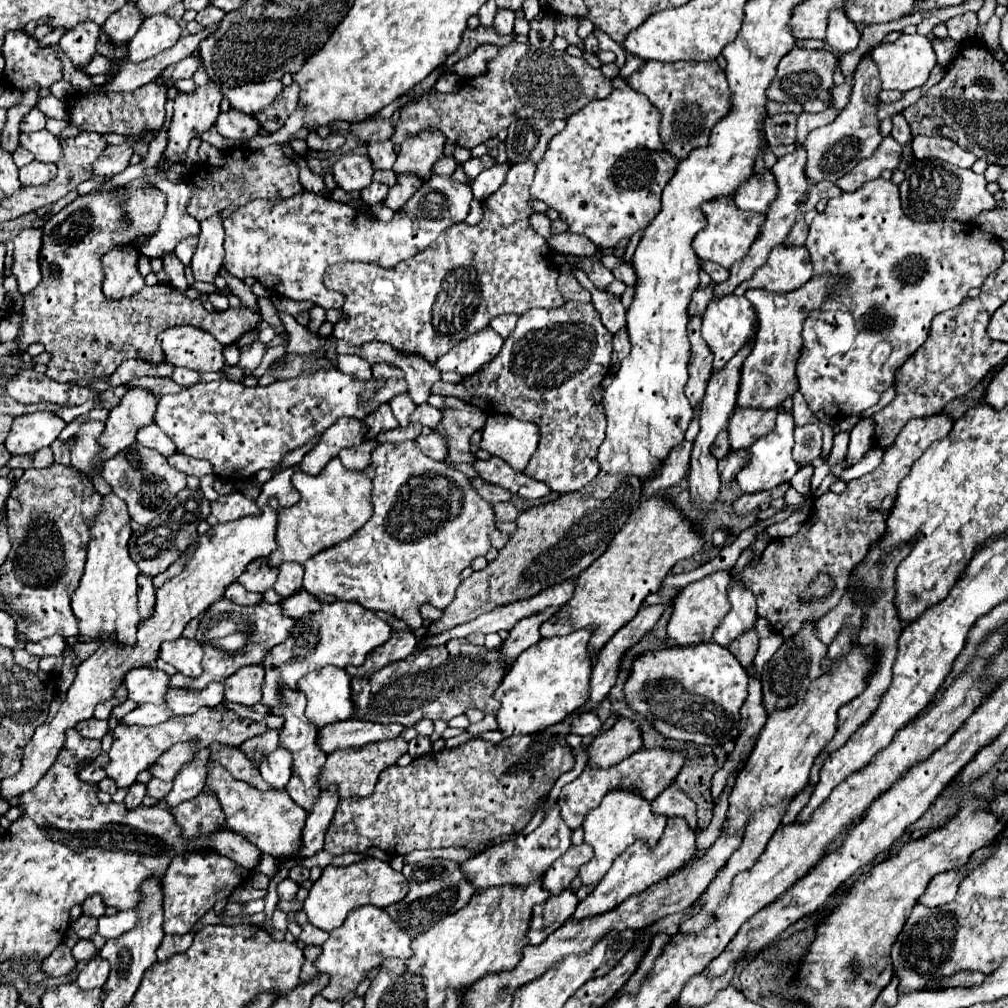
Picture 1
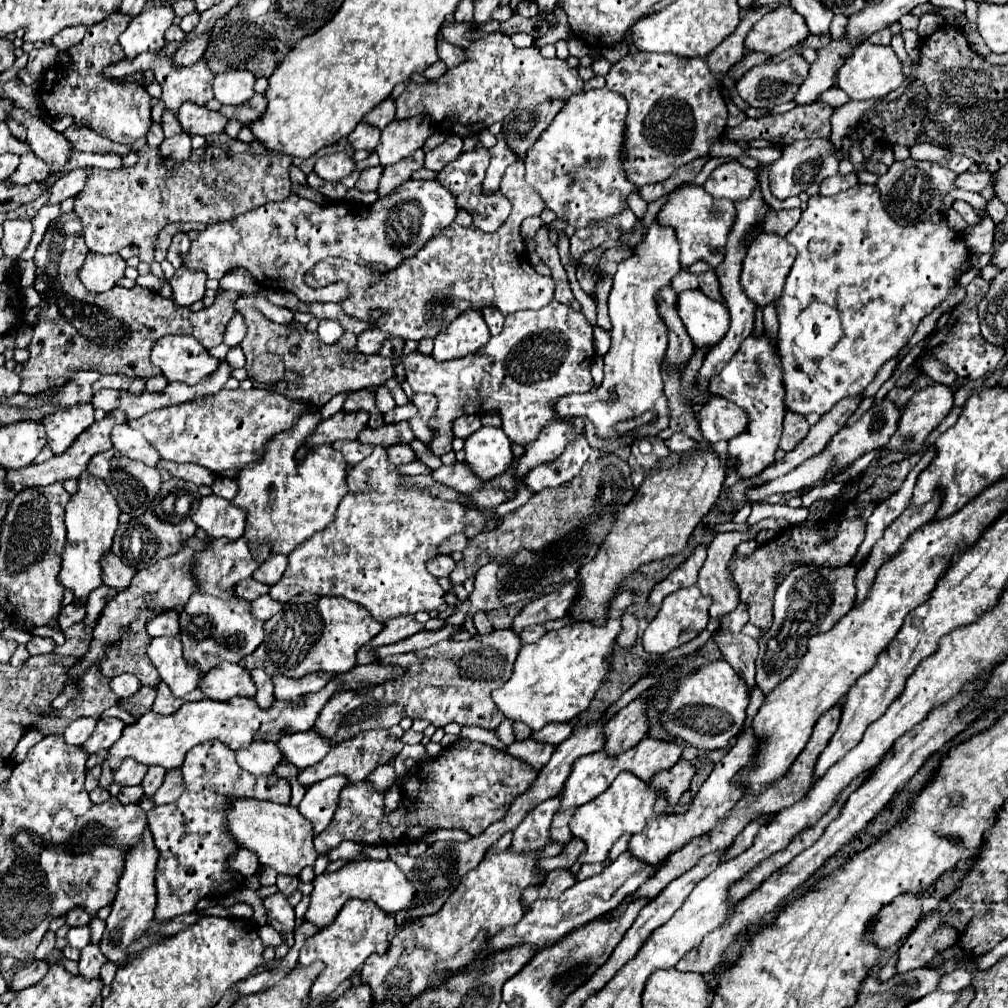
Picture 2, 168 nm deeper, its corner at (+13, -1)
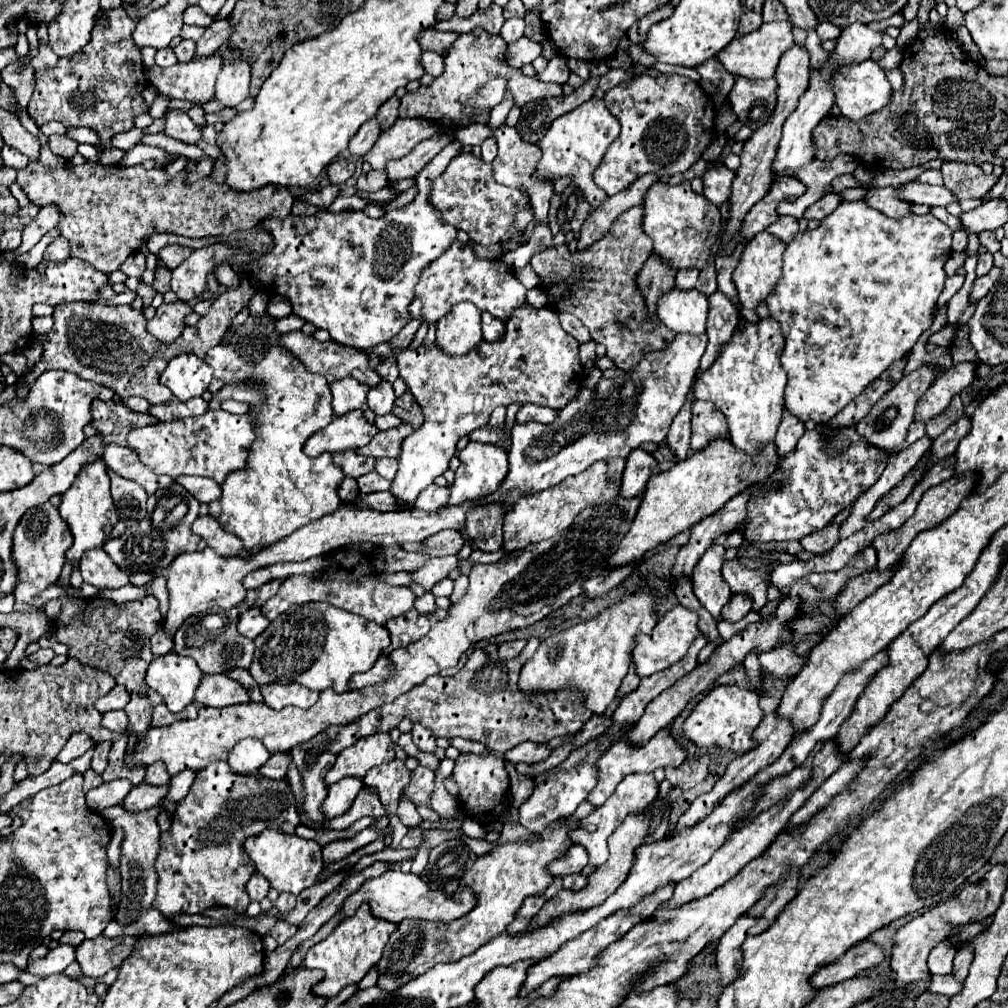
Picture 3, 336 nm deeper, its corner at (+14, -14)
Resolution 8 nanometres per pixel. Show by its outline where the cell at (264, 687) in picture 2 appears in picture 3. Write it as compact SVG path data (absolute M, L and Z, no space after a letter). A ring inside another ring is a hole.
M233 669L231 673L229 673L229 677L231 679L235 679L237 683L241 683L247 691L249 691L249 695L251 695L251 701L263 701L263 695L261 695L261 689L259 689L259 685L257 685L257 681L247 673L247 669Z

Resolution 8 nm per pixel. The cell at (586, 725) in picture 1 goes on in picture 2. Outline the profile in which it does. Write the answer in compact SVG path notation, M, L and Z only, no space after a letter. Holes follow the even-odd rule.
M562 722L558 726L546 726L546 728L538 730L538 732L532 732L530 738L536 740L536 742L558 746L562 740L566 740L570 736L570 732L572 732L572 726L566 724L566 722Z

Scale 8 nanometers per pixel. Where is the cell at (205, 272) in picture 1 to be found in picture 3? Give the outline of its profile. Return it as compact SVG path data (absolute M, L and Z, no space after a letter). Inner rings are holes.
M185 301L163 303L159 305L155 317L149 321L149 333L163 343L171 343L185 329L185 317L191 313L193 307L187 305Z

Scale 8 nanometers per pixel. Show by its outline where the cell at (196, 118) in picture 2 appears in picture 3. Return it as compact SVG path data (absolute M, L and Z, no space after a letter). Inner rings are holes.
M169 111L167 113L165 133L177 141L191 143L191 145L195 145L201 139L201 127L195 125L185 111Z

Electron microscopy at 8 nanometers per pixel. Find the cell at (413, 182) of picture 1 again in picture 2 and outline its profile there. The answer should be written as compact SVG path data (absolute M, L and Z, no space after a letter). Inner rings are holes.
M416 150L414 154L410 154L408 158L404 158L402 162L398 164L392 164L392 166L386 166L384 172L382 172L382 178L380 178L378 186L378 196L384 196L384 194L390 194L396 186L400 186L402 182L410 180L412 172L420 170L424 166L424 150Z

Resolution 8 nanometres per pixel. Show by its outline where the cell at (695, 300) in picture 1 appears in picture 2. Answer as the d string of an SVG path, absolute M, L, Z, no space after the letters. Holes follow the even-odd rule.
M682 268L672 280L672 290L676 294L680 294L684 290L696 290L696 288L698 288L698 278L694 274L690 274L688 268Z

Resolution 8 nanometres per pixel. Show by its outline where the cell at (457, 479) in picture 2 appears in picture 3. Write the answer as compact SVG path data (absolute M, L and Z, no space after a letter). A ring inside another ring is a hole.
M431 485L425 491L421 491L421 495L415 499L413 507L415 509L423 509L423 511L435 511L443 505L447 505L449 501L449 487L439 487L439 485Z

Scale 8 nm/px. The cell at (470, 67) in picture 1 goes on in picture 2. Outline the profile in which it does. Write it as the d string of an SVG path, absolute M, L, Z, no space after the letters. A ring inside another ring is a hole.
M438 42L438 58L450 68L450 66L458 66L460 62L466 60L466 54L462 48L446 44L446 42Z

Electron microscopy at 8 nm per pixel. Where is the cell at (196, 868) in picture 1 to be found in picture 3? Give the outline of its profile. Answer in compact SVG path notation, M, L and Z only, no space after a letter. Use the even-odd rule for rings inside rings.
M225 761L211 763L205 767L205 771L197 771L187 797L177 803L177 809L171 817L171 827L161 833L161 851L155 863L159 873L159 889L153 907L165 917L203 913L209 907L233 907L237 913L245 913L249 905L245 883L255 873L255 867L243 849L243 841L261 833L265 827L277 827L283 833L293 833L299 823L295 799L285 779L273 781L261 775L237 775Z

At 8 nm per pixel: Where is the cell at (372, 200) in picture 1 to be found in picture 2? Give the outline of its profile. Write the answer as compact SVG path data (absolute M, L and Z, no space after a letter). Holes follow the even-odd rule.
M374 166L374 168L366 168L366 170L362 170L360 172L360 178L358 178L358 182L356 182L356 188L360 190L360 192L372 192L372 190L376 190L378 188L378 180L380 180L380 176L382 176L382 166Z

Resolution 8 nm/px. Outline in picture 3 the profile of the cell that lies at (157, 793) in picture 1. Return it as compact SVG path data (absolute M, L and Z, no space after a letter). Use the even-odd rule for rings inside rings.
M153 763L145 773L145 781L149 785L167 785L169 779L171 779L171 775L165 771L163 763Z

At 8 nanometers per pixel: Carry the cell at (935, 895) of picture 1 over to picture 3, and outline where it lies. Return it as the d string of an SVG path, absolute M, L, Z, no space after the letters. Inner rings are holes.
M861 941L855 947L851 947L841 959L837 959L831 965L819 969L817 975L813 975L811 979L813 979L813 985L817 989L837 985L841 981L857 977L865 969L871 969L871 967L879 965L883 959L885 959L883 949L877 947L877 943Z

